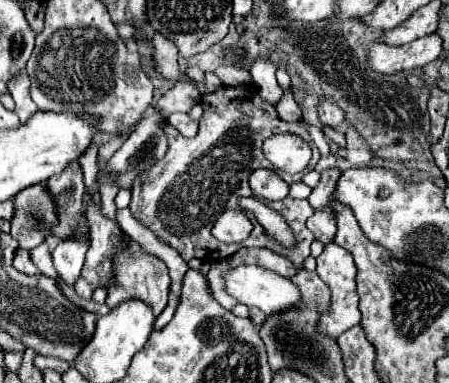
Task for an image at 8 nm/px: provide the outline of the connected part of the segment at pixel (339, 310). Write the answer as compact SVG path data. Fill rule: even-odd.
M334 242L326 244L324 252L316 258L316 272L318 276L326 282L326 286L330 288L330 308L328 312L324 312L320 316L320 324L316 324L316 330L320 330L320 334L328 334L328 338L336 340L342 332L346 332L348 328L356 326L360 322L360 310L358 310L358 294L356 294L356 266L352 260L352 254L340 246L336 246Z

